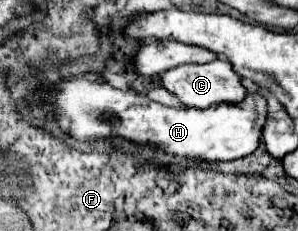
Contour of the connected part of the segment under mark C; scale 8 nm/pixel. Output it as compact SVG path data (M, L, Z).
M213 60L207 64L181 64L163 72L159 76L159 82L165 90L177 96L187 108L199 108L199 110L205 110L213 104L239 104L247 96L239 76L235 74L233 66L227 60Z

